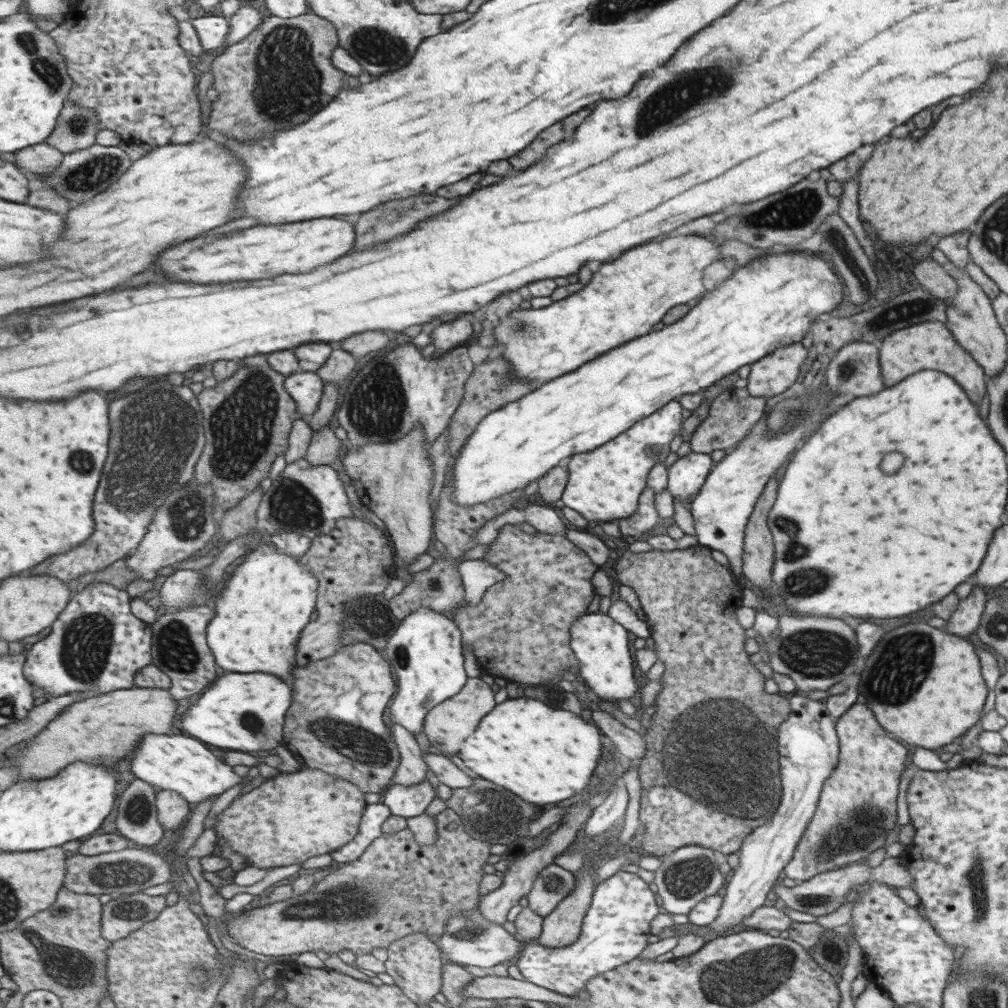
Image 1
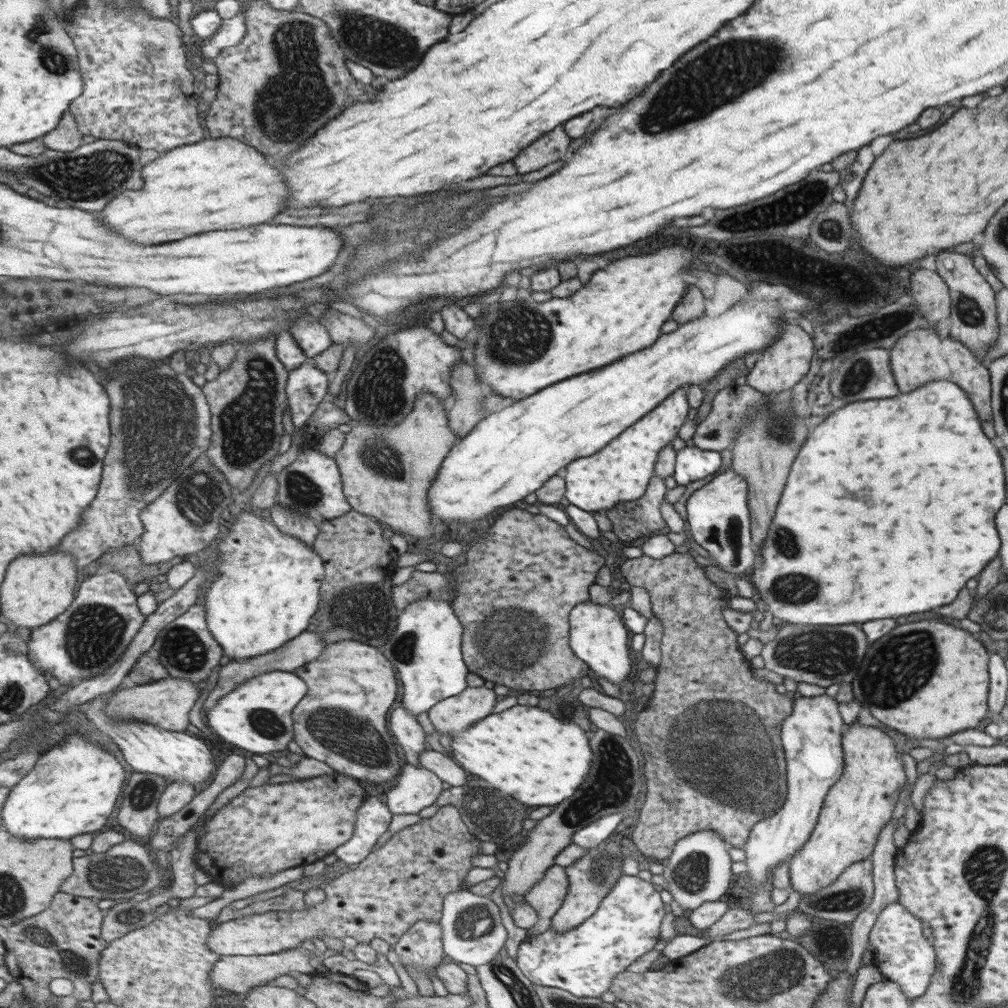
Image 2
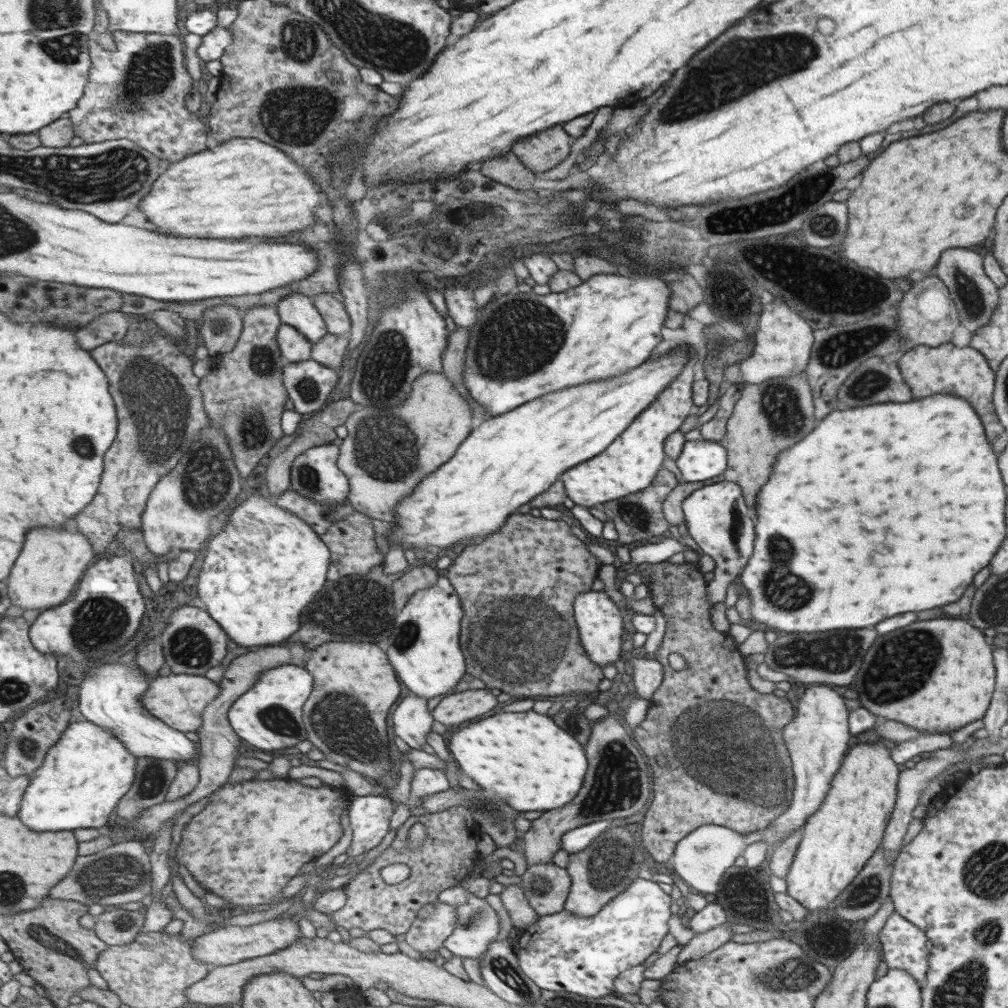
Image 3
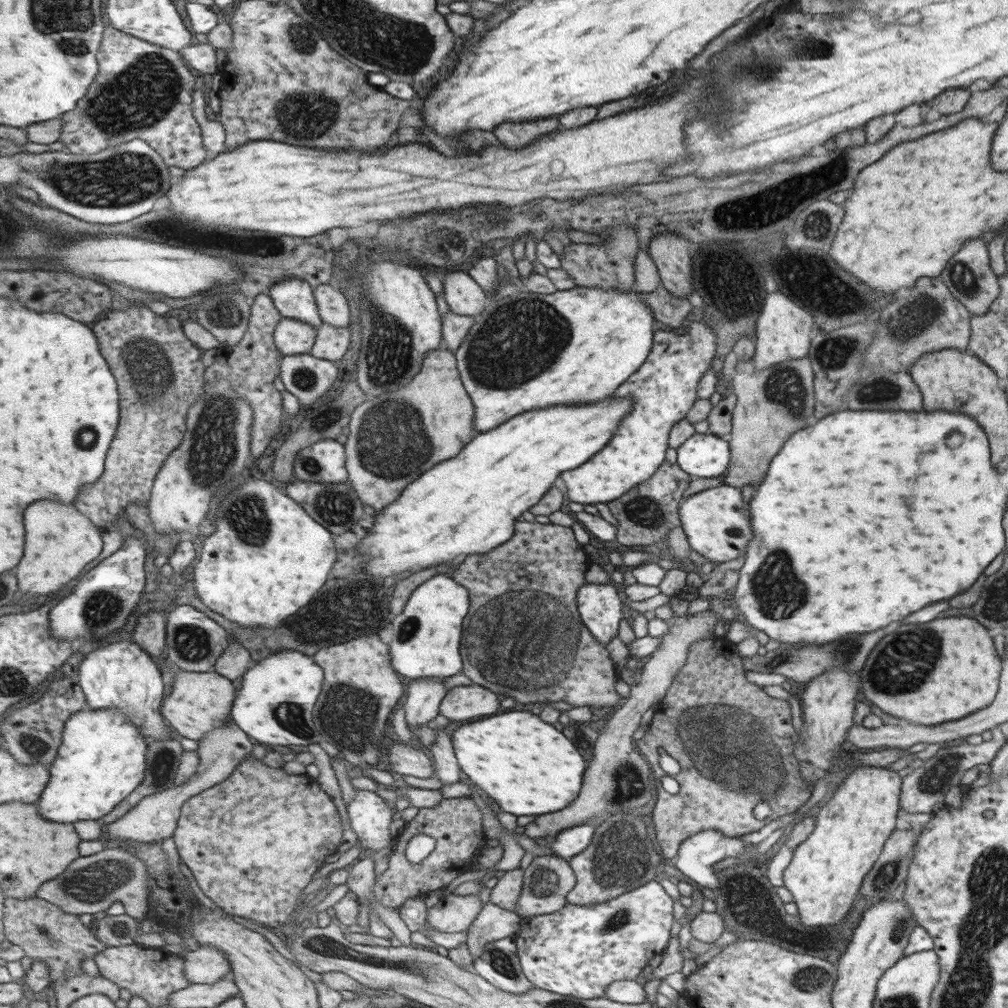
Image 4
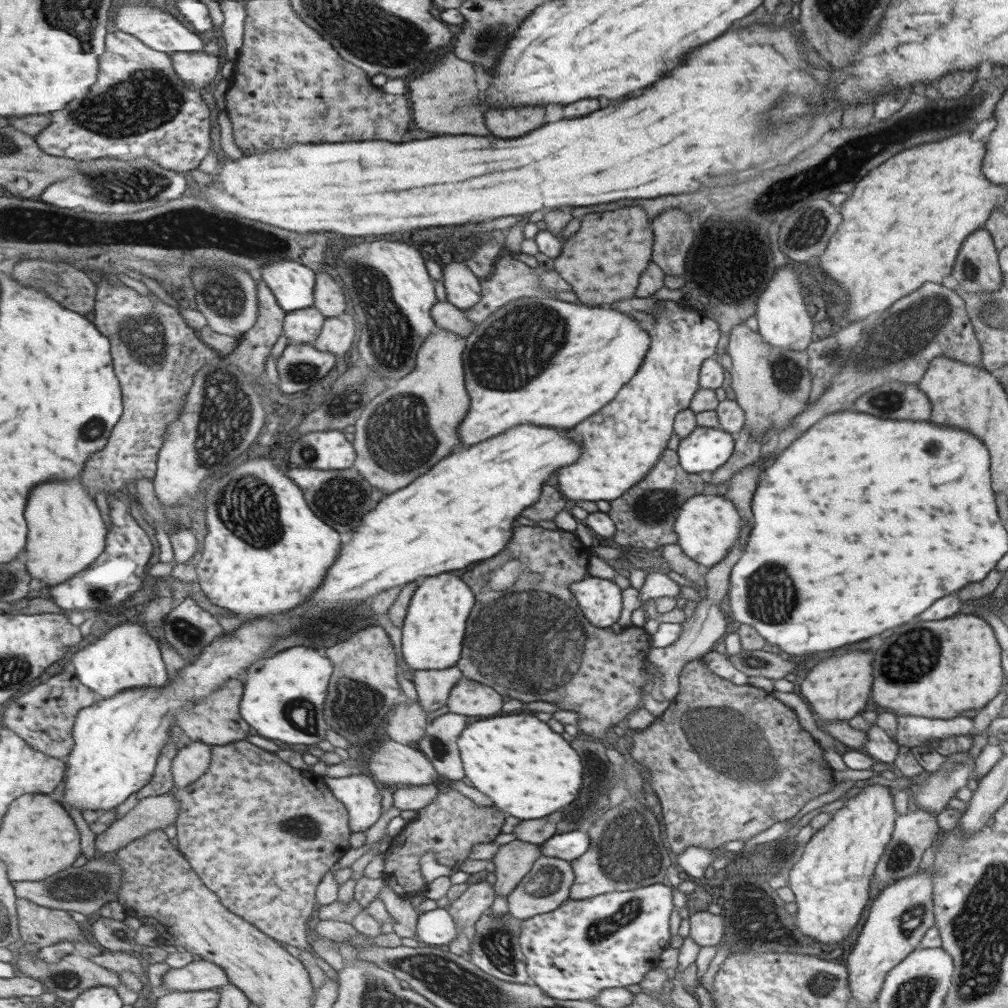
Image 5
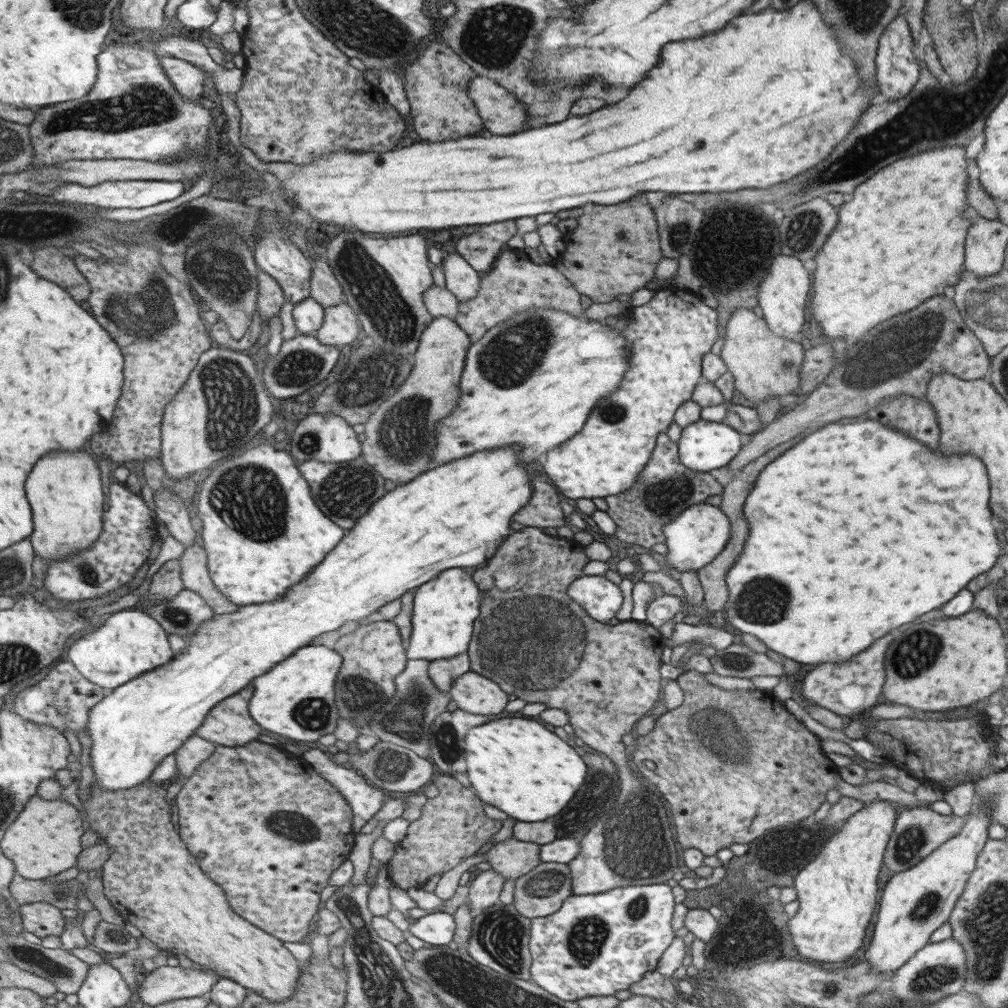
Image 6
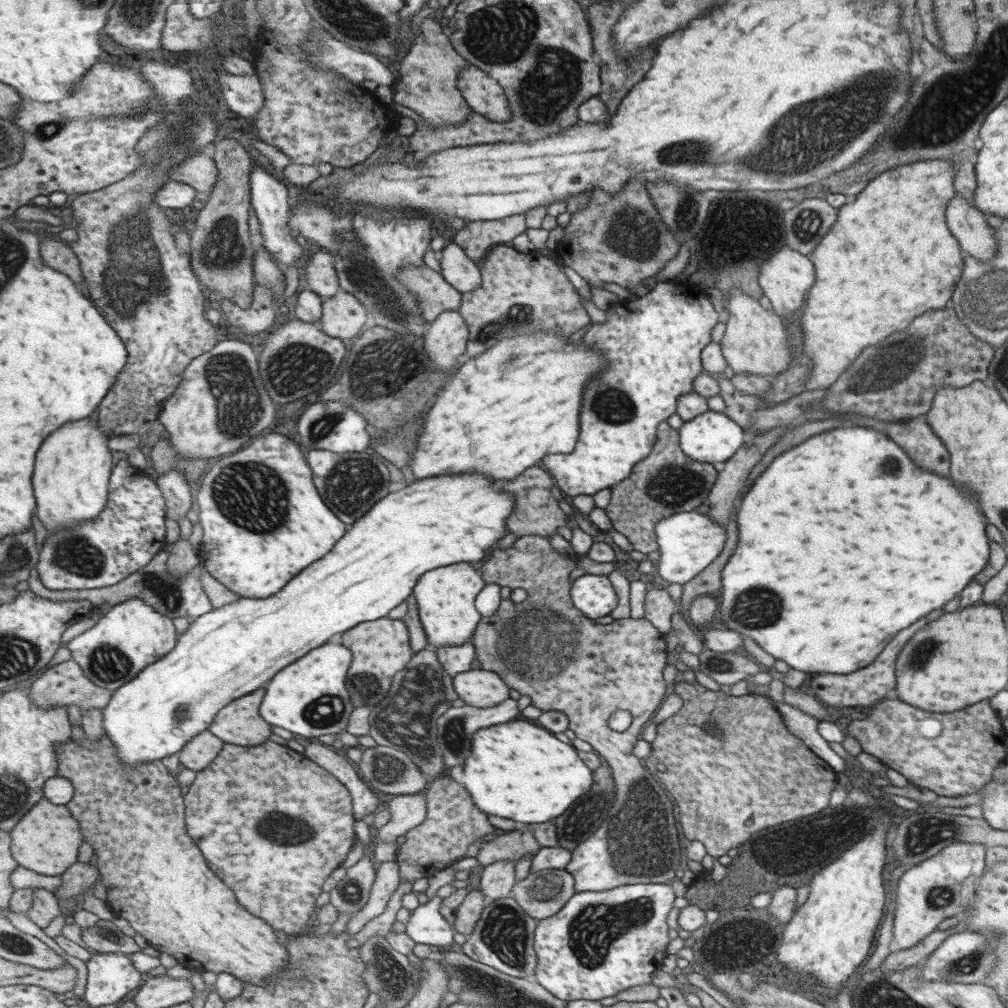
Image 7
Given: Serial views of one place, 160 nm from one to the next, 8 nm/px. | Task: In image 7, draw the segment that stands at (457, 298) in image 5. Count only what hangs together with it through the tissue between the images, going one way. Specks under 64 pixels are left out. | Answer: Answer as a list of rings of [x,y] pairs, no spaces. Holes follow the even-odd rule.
[[[447,242],[439,251],[437,260],[442,277],[460,293],[474,291],[482,282],[477,266],[457,244]]]

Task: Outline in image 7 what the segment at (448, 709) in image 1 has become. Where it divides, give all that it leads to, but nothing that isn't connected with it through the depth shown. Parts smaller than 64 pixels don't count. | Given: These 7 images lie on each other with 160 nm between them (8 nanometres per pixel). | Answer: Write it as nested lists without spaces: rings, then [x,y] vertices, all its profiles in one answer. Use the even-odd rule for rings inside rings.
[[[467,670],[452,678],[451,684],[465,705],[487,708],[507,698],[509,690],[497,674],[485,670]]]

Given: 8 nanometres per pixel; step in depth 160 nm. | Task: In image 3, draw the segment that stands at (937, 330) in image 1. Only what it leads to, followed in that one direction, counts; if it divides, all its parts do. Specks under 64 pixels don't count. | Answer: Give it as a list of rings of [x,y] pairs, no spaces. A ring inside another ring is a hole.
[[[944,342],[939,346],[914,346],[903,351],[896,362],[904,381],[910,386],[912,396],[925,398],[932,394],[952,394],[971,403],[979,418],[983,418],[983,426],[987,426],[987,438],[997,438],[1003,432],[1003,426],[997,422],[997,416],[991,406],[991,390],[993,388],[993,371],[987,360],[983,360],[976,348],[955,348],[952,343]]]

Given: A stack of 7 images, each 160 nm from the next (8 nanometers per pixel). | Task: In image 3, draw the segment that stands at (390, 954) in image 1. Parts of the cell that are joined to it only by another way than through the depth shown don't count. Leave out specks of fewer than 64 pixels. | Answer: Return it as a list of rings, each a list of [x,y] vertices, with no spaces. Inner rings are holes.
[[[441,901],[425,905],[419,910],[414,925],[404,934],[404,941],[421,955],[433,952],[455,929],[455,921],[454,906]]]

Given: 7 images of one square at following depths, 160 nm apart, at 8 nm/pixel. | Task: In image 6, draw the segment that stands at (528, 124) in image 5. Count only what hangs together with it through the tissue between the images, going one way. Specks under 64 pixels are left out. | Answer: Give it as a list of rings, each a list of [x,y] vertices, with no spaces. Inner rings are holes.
[[[476,75],[466,84],[467,96],[473,101],[483,128],[491,134],[519,132],[525,124],[523,104],[494,80]]]

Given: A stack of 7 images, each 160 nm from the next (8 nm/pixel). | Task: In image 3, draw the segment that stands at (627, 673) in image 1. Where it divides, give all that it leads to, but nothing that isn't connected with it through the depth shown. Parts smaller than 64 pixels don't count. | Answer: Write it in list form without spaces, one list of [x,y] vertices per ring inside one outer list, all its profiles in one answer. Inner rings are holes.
[[[587,591],[579,593],[573,602],[573,612],[578,622],[583,652],[589,654],[597,666],[614,664],[621,650],[621,614],[617,606],[607,598],[604,591]]]

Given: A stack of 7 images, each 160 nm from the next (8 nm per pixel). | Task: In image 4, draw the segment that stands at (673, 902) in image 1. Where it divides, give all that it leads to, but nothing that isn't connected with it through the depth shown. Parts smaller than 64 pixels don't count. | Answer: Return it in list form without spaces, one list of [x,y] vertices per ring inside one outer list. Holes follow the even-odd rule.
[[[702,830],[680,842],[671,864],[683,876],[705,886],[716,888],[716,873],[711,866],[723,858],[735,857],[753,845],[743,843],[740,836],[723,836],[716,830]]]

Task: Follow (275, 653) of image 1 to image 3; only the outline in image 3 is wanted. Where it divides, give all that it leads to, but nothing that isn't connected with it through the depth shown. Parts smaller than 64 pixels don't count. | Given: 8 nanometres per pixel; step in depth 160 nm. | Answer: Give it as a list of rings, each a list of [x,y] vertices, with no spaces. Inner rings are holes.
[[[251,494],[241,506],[237,506],[231,514],[231,520],[229,524],[223,528],[223,530],[212,536],[207,542],[207,556],[203,560],[203,566],[201,566],[201,572],[199,572],[198,582],[196,588],[198,590],[198,596],[206,606],[207,612],[223,627],[223,630],[227,631],[228,637],[237,642],[239,646],[243,644],[243,647],[250,650],[255,648],[271,646],[271,644],[279,644],[283,640],[289,640],[299,628],[301,628],[301,612],[305,610],[305,606],[313,600],[313,596],[326,585],[328,581],[330,565],[332,564],[332,552],[330,546],[322,539],[320,535],[308,522],[305,522],[299,515],[296,515],[293,511],[287,510],[285,507],[280,507],[277,502],[271,502],[271,498],[275,500],[273,496],[265,496],[263,494]]]

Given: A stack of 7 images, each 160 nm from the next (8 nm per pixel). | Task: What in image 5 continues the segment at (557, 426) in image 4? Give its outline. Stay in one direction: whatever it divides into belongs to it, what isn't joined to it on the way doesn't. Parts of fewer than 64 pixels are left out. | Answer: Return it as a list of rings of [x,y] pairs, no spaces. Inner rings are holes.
[[[519,424],[513,426],[511,429],[506,430],[497,436],[491,436],[487,440],[477,445],[463,447],[458,450],[454,450],[451,454],[443,457],[443,462],[439,462],[439,466],[435,466],[435,470],[427,470],[427,474],[423,474],[423,478],[415,478],[415,482],[411,482],[411,486],[405,486],[401,488],[399,492],[391,492],[387,496],[383,496],[377,506],[367,512],[367,516],[361,518],[361,524],[355,527],[355,532],[352,531],[351,538],[346,543],[343,543],[343,550],[339,553],[334,565],[331,566],[331,570],[327,571],[325,580],[318,586],[319,590],[315,589],[315,596],[299,606],[299,610],[311,610],[311,612],[321,612],[321,610],[331,610],[331,608],[351,608],[355,604],[361,604],[369,598],[373,598],[375,594],[383,592],[383,590],[389,590],[393,586],[404,586],[409,582],[413,582],[416,579],[422,577],[437,576],[437,574],[447,573],[452,570],[464,570],[466,567],[473,565],[481,560],[494,557],[495,554],[501,552],[507,541],[511,536],[511,520],[515,520],[517,516],[520,516],[519,512],[523,509],[529,508],[537,500],[537,490],[541,488],[541,484],[561,466],[567,466],[571,462],[577,460],[579,456],[579,446],[575,446],[573,442],[569,442],[566,432],[563,430],[565,436],[561,432],[557,432],[558,428],[549,428],[548,426],[535,426],[534,424]]]

